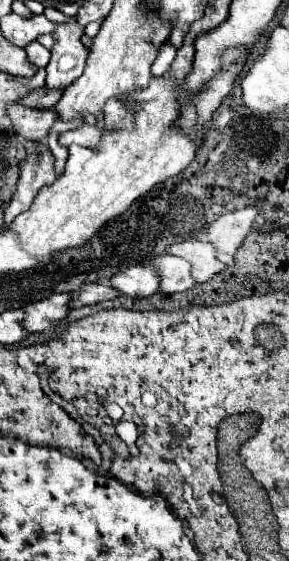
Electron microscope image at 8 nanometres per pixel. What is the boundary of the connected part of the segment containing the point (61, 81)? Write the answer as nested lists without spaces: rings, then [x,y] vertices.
[[[76,17],[56,25],[52,33],[54,47],[50,49],[52,59],[46,67],[48,89],[64,89],[74,81],[74,77],[78,79],[82,75],[88,57],[88,49],[82,45],[82,35],[84,27],[78,23]]]

